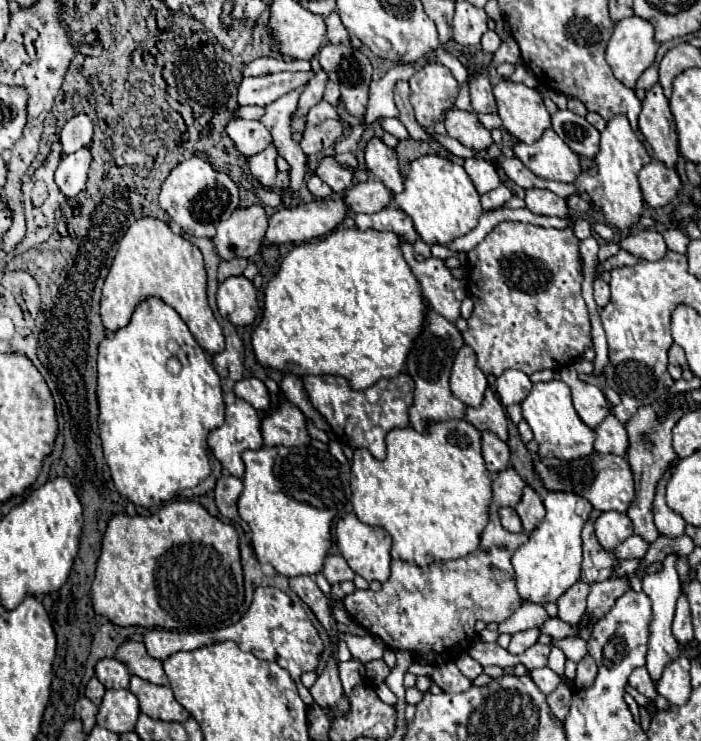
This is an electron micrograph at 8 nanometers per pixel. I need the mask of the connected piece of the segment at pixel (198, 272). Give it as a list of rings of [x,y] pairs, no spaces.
[[[141,218],[135,224],[131,224],[125,236],[121,238],[115,260],[105,278],[101,296],[103,326],[107,334],[117,332],[117,328],[125,328],[137,304],[141,300],[147,300],[149,296],[157,296],[181,316],[181,320],[187,324],[189,332],[205,352],[223,352],[225,338],[221,326],[217,324],[209,308],[205,288],[207,274],[203,268],[203,256],[199,248],[183,236],[173,234],[165,222],[155,218]]]

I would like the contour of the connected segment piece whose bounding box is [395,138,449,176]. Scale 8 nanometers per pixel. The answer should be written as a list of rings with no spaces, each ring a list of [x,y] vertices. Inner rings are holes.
[[[399,140],[397,144],[397,154],[399,154],[399,166],[401,166],[401,174],[405,176],[407,172],[407,164],[425,156],[425,154],[441,154],[441,156],[449,156],[449,152],[439,144],[439,142],[419,142],[419,140]]]

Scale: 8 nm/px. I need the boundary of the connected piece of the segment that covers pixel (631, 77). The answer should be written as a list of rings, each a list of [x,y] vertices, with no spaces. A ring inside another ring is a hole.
[[[629,16],[615,24],[615,32],[607,44],[607,62],[609,62],[615,78],[621,80],[627,88],[635,88],[637,78],[655,62],[657,42],[655,42],[653,34],[655,34],[653,26],[639,16]]]

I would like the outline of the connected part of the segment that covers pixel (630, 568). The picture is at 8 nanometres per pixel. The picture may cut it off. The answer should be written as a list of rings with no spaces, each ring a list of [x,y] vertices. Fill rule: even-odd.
[[[621,560],[619,566],[615,568],[613,576],[623,576],[623,574],[633,574],[635,568],[641,566],[641,560]]]

